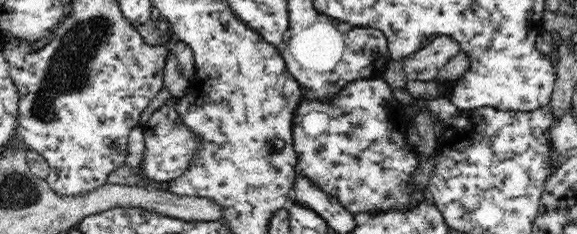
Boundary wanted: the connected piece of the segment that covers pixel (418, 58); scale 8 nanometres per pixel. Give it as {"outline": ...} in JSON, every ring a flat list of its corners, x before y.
{"outline":[[438,35,425,47,402,59,408,80,433,81,437,72,459,54,461,46,453,38,445,35]]}

